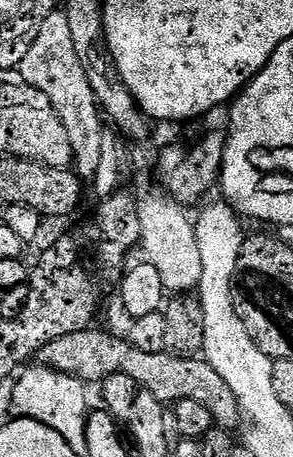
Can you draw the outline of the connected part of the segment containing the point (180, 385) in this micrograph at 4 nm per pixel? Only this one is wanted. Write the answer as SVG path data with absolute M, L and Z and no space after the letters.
M97 327L74 331L46 343L38 354L38 361L43 368L53 369L62 375L76 377L85 383L99 383L110 375L130 375L143 392L154 395L154 399L165 403L175 403L182 399L194 399L210 411L213 422L221 429L235 430L235 425L242 421L240 404L226 381L222 379L207 360L191 357L178 359L169 353L151 353L138 351L123 336L115 337L112 333L102 333Z

